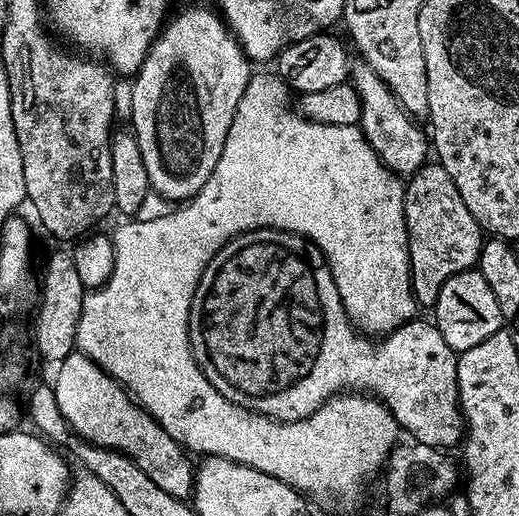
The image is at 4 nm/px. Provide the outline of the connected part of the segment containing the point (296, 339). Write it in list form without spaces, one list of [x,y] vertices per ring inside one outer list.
[[[256,229],[250,233],[241,233],[238,237],[232,237],[207,263],[199,283],[195,287],[195,295],[191,299],[191,311],[189,312],[189,345],[193,348],[193,358],[197,366],[203,371],[203,375],[231,403],[239,407],[249,409],[252,413],[263,413],[267,417],[273,417],[276,421],[301,421],[304,417],[310,417],[323,403],[327,403],[330,397],[344,394],[346,391],[360,391],[365,395],[372,395],[393,413],[398,426],[410,433],[413,441],[424,445],[436,445],[438,449],[445,451],[448,445],[462,444],[467,432],[465,428],[465,416],[461,414],[461,400],[457,390],[457,359],[458,354],[439,335],[436,324],[432,320],[414,319],[406,321],[393,333],[384,334],[382,345],[376,345],[372,336],[358,331],[349,316],[345,314],[343,303],[339,299],[339,287],[335,287],[333,276],[325,256],[318,251],[312,241],[301,237],[297,233],[284,233],[282,229]]]

